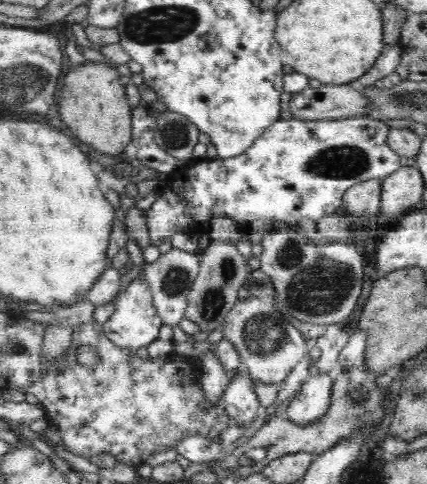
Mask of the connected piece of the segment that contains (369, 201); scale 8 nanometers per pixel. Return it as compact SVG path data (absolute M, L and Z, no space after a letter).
M367 180L351 187L345 192L343 206L355 221L358 218L371 218L380 212L381 180Z

